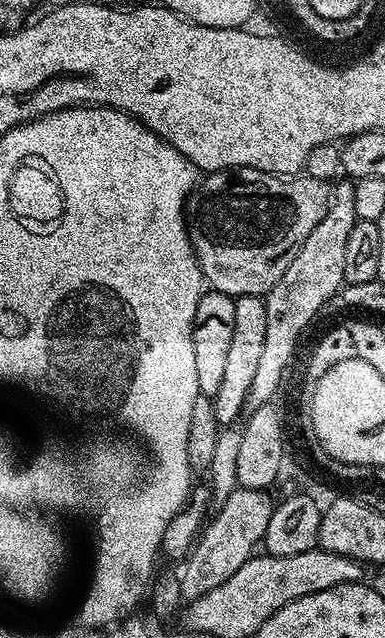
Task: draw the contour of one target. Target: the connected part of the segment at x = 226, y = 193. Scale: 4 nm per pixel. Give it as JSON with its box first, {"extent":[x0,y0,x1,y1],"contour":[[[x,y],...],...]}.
{"extent":[185,167,331,297],"contour":[[[232,167],[230,171],[212,171],[204,174],[198,180],[194,191],[187,197],[185,208],[185,218],[187,220],[187,230],[191,236],[191,247],[195,250],[195,256],[199,261],[199,268],[203,273],[206,286],[212,291],[220,291],[232,297],[240,295],[262,295],[266,296],[268,291],[273,289],[277,281],[281,281],[281,273],[285,273],[289,262],[289,256],[298,251],[299,247],[317,229],[317,221],[325,217],[327,206],[331,204],[331,187],[326,182],[309,177],[306,173],[298,177],[284,177],[282,175],[270,175],[264,171],[258,171],[252,167]]]}

